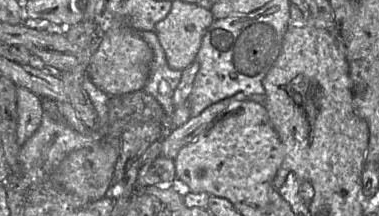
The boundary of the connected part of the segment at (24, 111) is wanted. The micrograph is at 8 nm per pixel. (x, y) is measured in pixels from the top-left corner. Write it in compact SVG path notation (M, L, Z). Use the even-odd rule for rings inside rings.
M17 87L17 142L20 146L39 128L44 110L42 99L25 87Z

